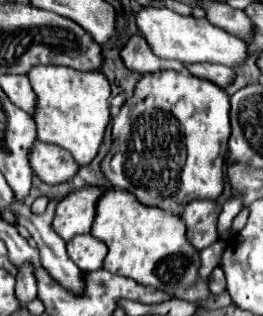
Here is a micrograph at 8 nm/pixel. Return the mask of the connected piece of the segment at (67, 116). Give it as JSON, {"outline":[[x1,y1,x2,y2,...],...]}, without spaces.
{"outline":[[34,66,28,74,38,96,36,126,38,140,66,148,80,166,88,166,104,142,110,116,110,82,102,72,78,72,66,66]]}

